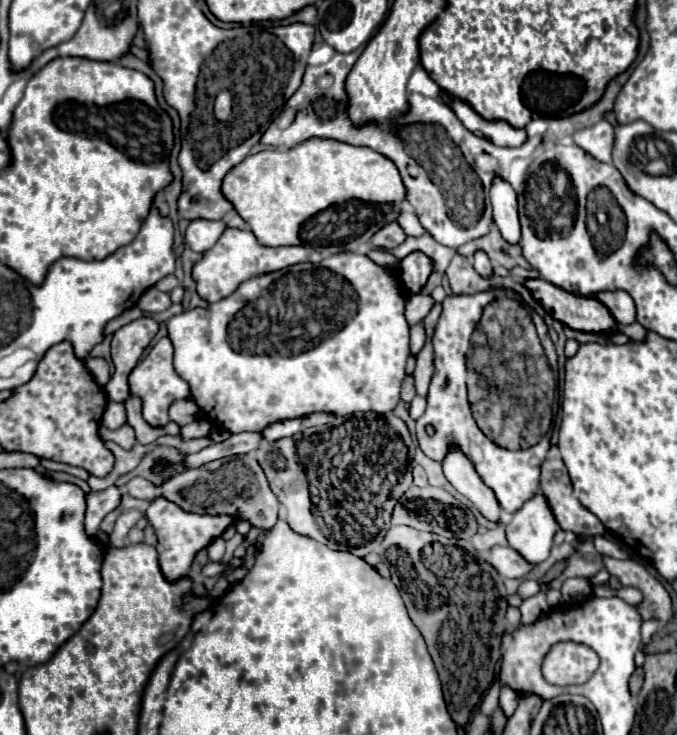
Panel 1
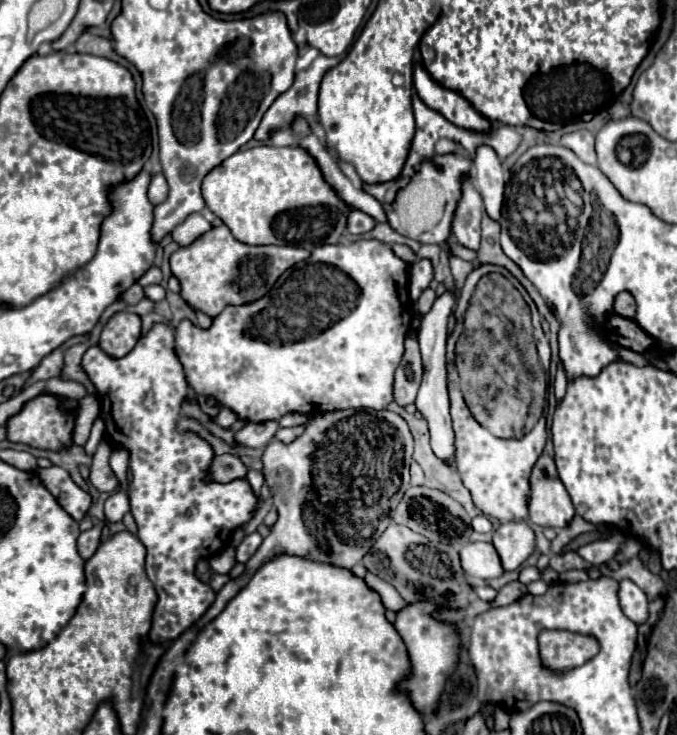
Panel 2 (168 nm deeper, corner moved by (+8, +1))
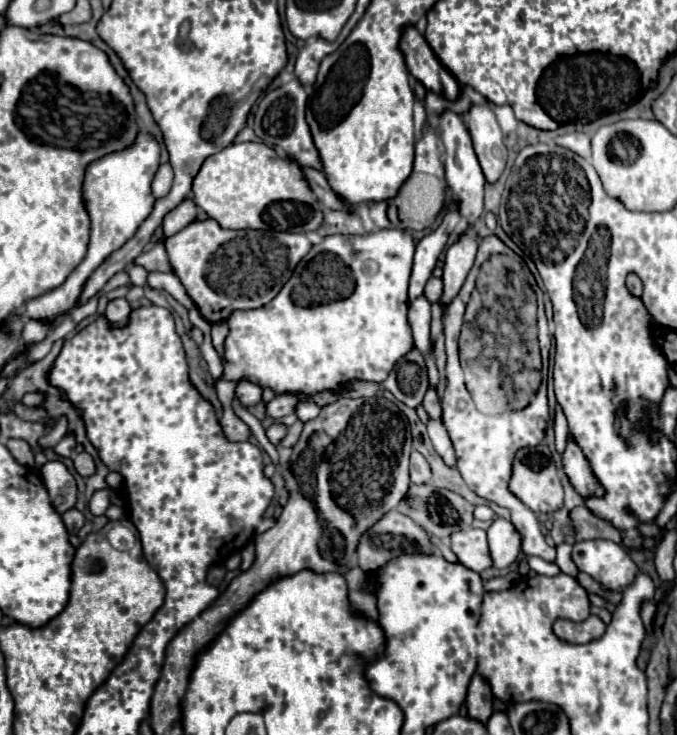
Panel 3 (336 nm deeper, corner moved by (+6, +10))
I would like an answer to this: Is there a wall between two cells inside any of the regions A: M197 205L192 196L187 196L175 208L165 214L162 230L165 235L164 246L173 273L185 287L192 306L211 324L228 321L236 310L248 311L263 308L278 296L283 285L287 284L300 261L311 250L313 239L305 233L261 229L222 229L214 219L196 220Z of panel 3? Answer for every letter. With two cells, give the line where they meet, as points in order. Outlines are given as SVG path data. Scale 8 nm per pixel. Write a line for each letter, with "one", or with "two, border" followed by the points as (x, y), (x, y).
A: two, border (196, 220), (191, 221), (166, 237)

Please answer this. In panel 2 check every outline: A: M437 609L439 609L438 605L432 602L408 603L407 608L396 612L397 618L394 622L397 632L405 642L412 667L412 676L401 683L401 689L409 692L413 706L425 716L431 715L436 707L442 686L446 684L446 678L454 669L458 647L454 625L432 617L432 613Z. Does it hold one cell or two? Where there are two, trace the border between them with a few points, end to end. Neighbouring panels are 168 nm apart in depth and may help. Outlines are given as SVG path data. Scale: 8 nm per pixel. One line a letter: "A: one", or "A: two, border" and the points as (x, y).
A: one

